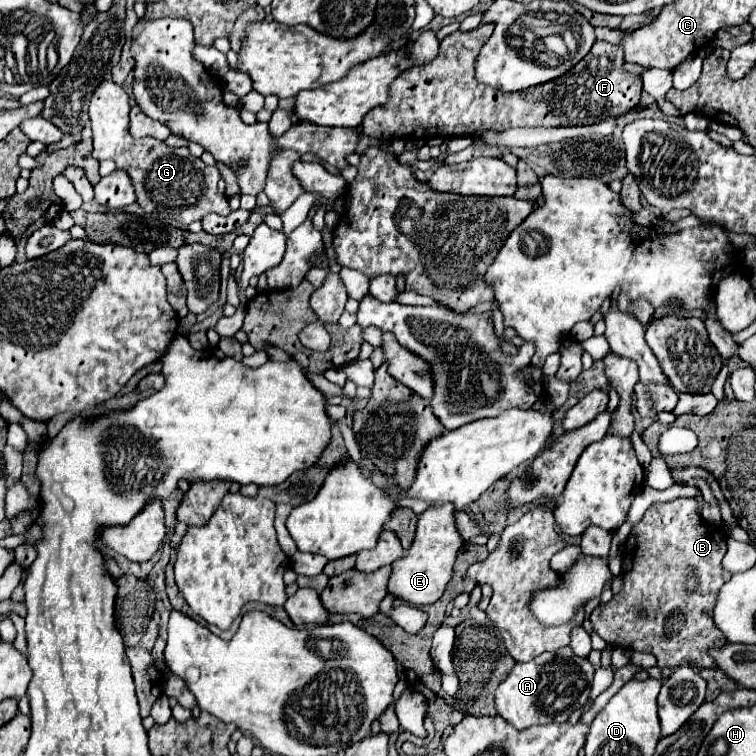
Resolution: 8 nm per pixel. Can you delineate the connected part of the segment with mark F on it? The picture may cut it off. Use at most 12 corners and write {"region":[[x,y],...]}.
{"region":[[493,25],[445,37],[403,71],[363,133],[593,125],[633,109],[641,77],[595,41],[555,81],[501,93],[475,79]]}

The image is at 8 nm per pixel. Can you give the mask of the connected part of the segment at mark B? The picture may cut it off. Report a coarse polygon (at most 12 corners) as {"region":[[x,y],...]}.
{"region":[[697,499],[655,503],[623,585],[591,613],[659,669],[717,667],[727,535]]}

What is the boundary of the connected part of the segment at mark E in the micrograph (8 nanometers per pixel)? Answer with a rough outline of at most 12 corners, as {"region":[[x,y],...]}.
{"region":[[451,503],[419,515],[413,545],[393,561],[389,595],[431,605],[463,539]]}

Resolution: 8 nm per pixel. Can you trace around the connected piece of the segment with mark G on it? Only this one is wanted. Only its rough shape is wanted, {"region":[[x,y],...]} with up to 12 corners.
{"region":[[125,89],[89,103],[93,157],[131,175],[139,207],[181,229],[229,215],[219,169],[129,135]]}

